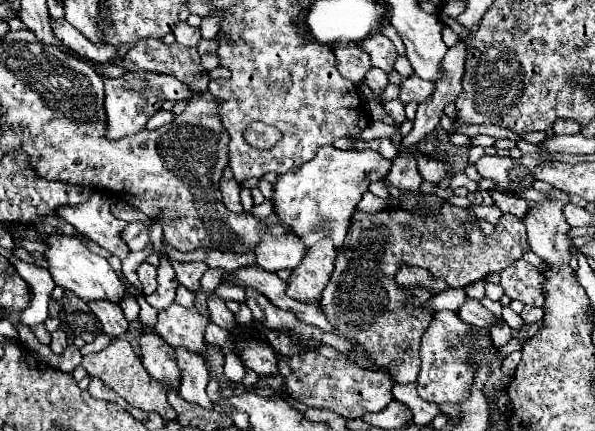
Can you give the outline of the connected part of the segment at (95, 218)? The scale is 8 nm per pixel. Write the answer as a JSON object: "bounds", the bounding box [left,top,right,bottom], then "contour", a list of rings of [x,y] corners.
{"bounds":[56,191,128,259],"contour":[[[94,191],[92,197],[84,203],[70,205],[70,207],[58,207],[56,215],[68,223],[72,223],[80,233],[90,237],[94,243],[110,251],[112,255],[126,259],[128,247],[122,245],[122,239],[118,235],[128,225],[122,219],[116,219],[110,211],[110,195],[102,195],[100,191]]]}

